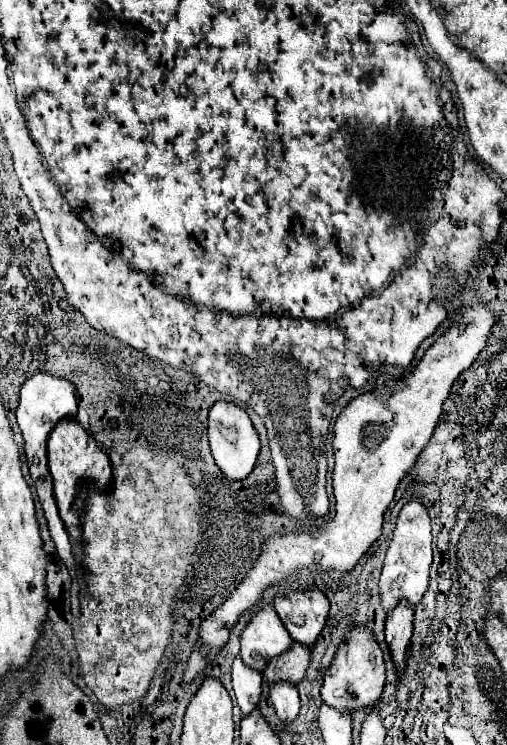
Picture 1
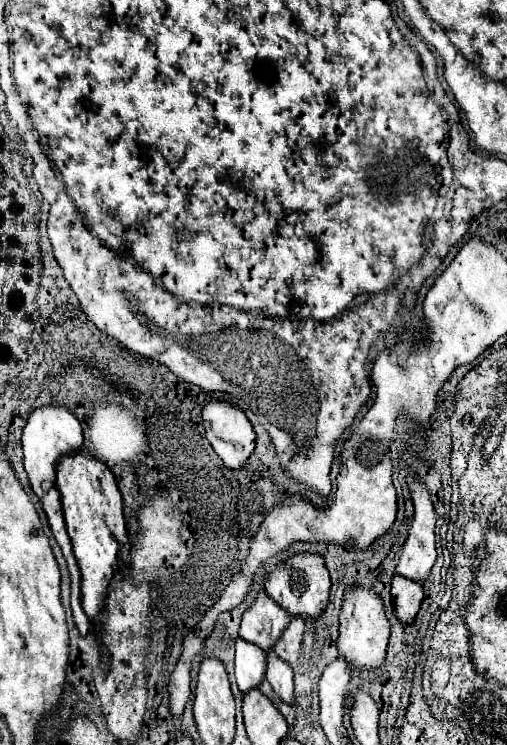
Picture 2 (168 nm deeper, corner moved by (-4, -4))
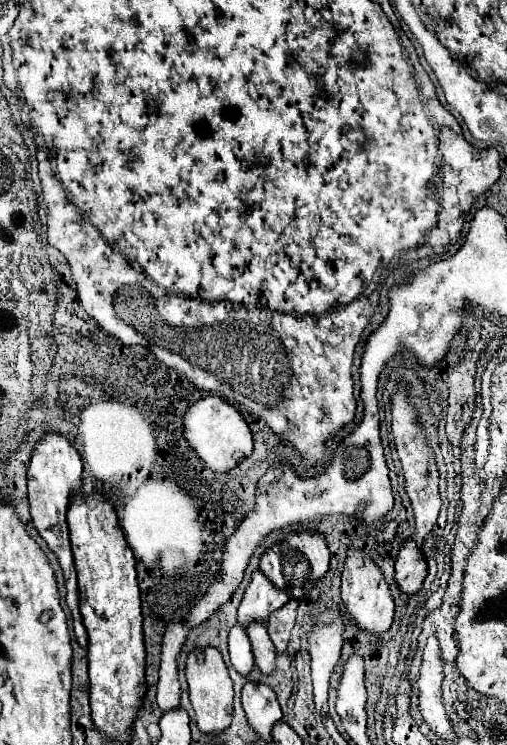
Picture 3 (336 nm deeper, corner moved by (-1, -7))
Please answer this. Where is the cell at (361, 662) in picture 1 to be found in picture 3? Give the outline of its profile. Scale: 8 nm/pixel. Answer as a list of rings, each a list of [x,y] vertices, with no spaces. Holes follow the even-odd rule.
[[[349,549],[347,559],[345,559],[345,571],[341,575],[341,583],[343,583],[341,585],[341,599],[343,599],[341,611],[345,615],[349,615],[363,631],[383,633],[391,627],[395,603],[393,603],[393,597],[391,597],[383,571],[375,565],[375,561],[371,557],[367,557],[359,549]]]

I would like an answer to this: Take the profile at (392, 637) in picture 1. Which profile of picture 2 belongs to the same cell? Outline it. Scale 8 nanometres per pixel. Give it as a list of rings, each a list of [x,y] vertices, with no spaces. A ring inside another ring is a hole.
[[[402,576],[392,578],[392,600],[394,600],[394,616],[400,624],[412,624],[420,604],[422,604],[422,586],[412,584],[412,580],[404,580]]]

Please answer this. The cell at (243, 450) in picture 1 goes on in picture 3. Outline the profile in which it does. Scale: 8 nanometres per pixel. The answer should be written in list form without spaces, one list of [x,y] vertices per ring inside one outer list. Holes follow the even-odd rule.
[[[219,397],[197,399],[183,415],[183,431],[185,431],[185,439],[189,447],[201,459],[205,469],[213,473],[231,471],[239,461],[249,457],[253,451],[251,429],[245,423],[243,415],[233,405],[225,403]]]

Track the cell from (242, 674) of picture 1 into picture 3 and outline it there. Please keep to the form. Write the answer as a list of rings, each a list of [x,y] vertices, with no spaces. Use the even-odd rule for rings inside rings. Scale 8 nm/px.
[[[233,625],[231,631],[229,631],[229,655],[231,655],[233,667],[241,675],[247,675],[255,665],[247,631],[243,627],[239,627],[239,625]]]

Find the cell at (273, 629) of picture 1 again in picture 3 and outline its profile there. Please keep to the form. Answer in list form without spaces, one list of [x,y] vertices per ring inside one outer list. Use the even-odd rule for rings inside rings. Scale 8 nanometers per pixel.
[[[253,571],[251,583],[245,589],[239,605],[239,625],[247,627],[253,621],[267,621],[273,611],[289,601],[289,591],[277,589],[261,571]]]

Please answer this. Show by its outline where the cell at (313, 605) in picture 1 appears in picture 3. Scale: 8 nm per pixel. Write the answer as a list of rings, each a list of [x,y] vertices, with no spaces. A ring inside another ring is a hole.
[[[295,531],[289,533],[283,541],[275,543],[269,551],[265,551],[265,555],[259,561],[259,569],[267,579],[275,583],[275,587],[291,591],[293,599],[301,599],[305,597],[305,591],[309,591],[327,573],[329,549],[321,531]]]

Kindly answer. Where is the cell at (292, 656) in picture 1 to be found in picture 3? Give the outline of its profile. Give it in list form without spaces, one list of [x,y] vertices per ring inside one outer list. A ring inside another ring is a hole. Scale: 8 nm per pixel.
[[[289,599],[279,611],[275,611],[269,619],[267,619],[267,629],[269,629],[269,637],[275,645],[275,649],[279,653],[283,653],[287,649],[289,643],[289,635],[295,623],[295,615],[297,615],[297,599]]]

